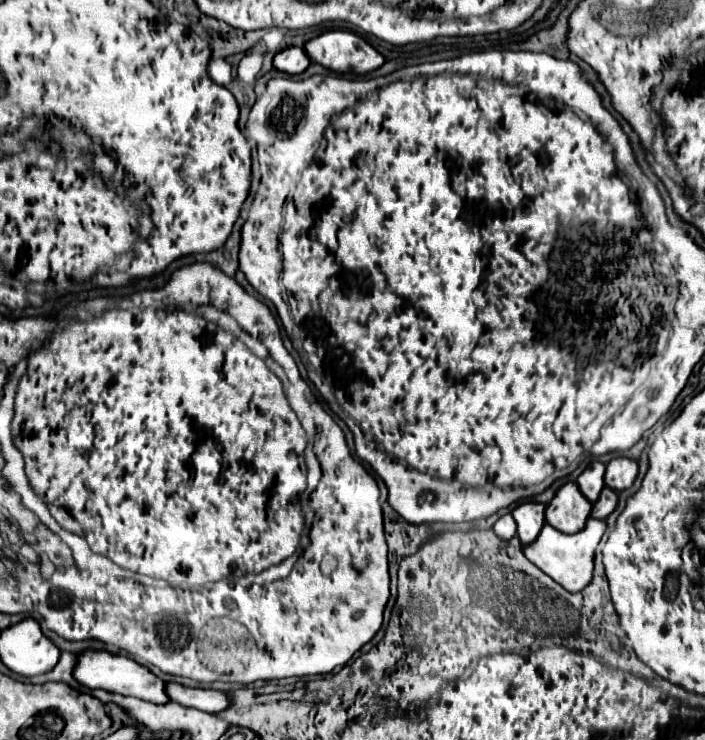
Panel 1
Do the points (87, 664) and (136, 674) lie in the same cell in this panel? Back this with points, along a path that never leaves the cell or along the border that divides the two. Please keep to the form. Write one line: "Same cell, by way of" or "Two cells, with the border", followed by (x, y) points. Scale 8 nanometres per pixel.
Same cell, by way of (131, 675)

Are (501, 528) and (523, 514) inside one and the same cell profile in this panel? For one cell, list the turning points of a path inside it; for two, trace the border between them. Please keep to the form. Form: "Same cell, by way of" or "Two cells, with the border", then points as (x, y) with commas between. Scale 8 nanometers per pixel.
Two cells, with the border (511, 513), (512, 517), (514, 517), (514, 521), (516, 521), (517, 536)

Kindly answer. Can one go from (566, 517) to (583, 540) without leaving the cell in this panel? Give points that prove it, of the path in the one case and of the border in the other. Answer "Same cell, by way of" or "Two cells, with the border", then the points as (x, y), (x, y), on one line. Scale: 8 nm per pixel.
Two cells, with the border (547, 524), (550, 524), (552, 527), (554, 527), (554, 529), (557, 529), (562, 533), (574, 534), (584, 529), (587, 520), (590, 517)

